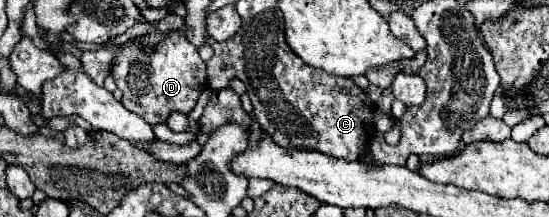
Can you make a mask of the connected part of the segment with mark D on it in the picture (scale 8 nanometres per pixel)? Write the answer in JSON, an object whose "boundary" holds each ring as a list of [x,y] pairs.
{"boundary":[[[172,32],[154,46],[150,52],[144,52],[138,42],[130,44],[118,60],[114,60],[112,76],[116,86],[122,90],[122,104],[142,116],[150,126],[164,124],[172,112],[190,114],[196,106],[198,96],[206,88],[206,62],[198,56],[198,48],[186,40],[184,34]]]}

